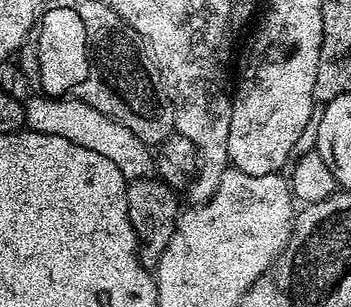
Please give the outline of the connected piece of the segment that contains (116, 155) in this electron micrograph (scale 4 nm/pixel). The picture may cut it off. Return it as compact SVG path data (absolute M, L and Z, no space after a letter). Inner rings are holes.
M36 93L32 100L24 103L24 121L27 130L66 137L66 141L74 141L74 145L82 145L92 153L107 157L109 161L114 161L114 165L118 165L118 169L122 169L125 179L129 181L145 178L153 170L154 155L149 144L126 129L126 125L106 117L106 113L98 113L98 109L86 105L80 99L53 99L43 93Z

